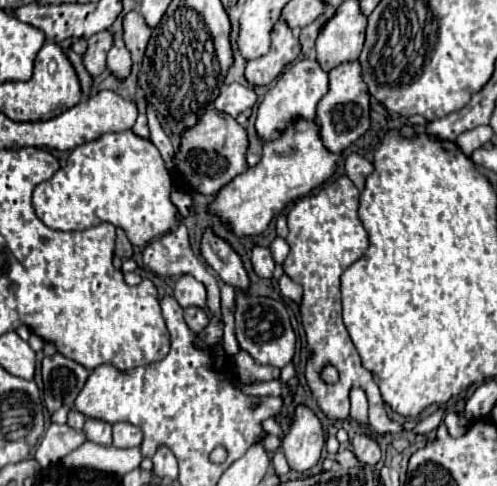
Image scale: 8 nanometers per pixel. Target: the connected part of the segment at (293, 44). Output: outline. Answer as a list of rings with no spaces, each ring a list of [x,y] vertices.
[[[279,19],[271,31],[271,49],[267,55],[247,61],[245,79],[251,85],[269,85],[287,63],[301,55],[301,41],[287,27],[285,19]]]

